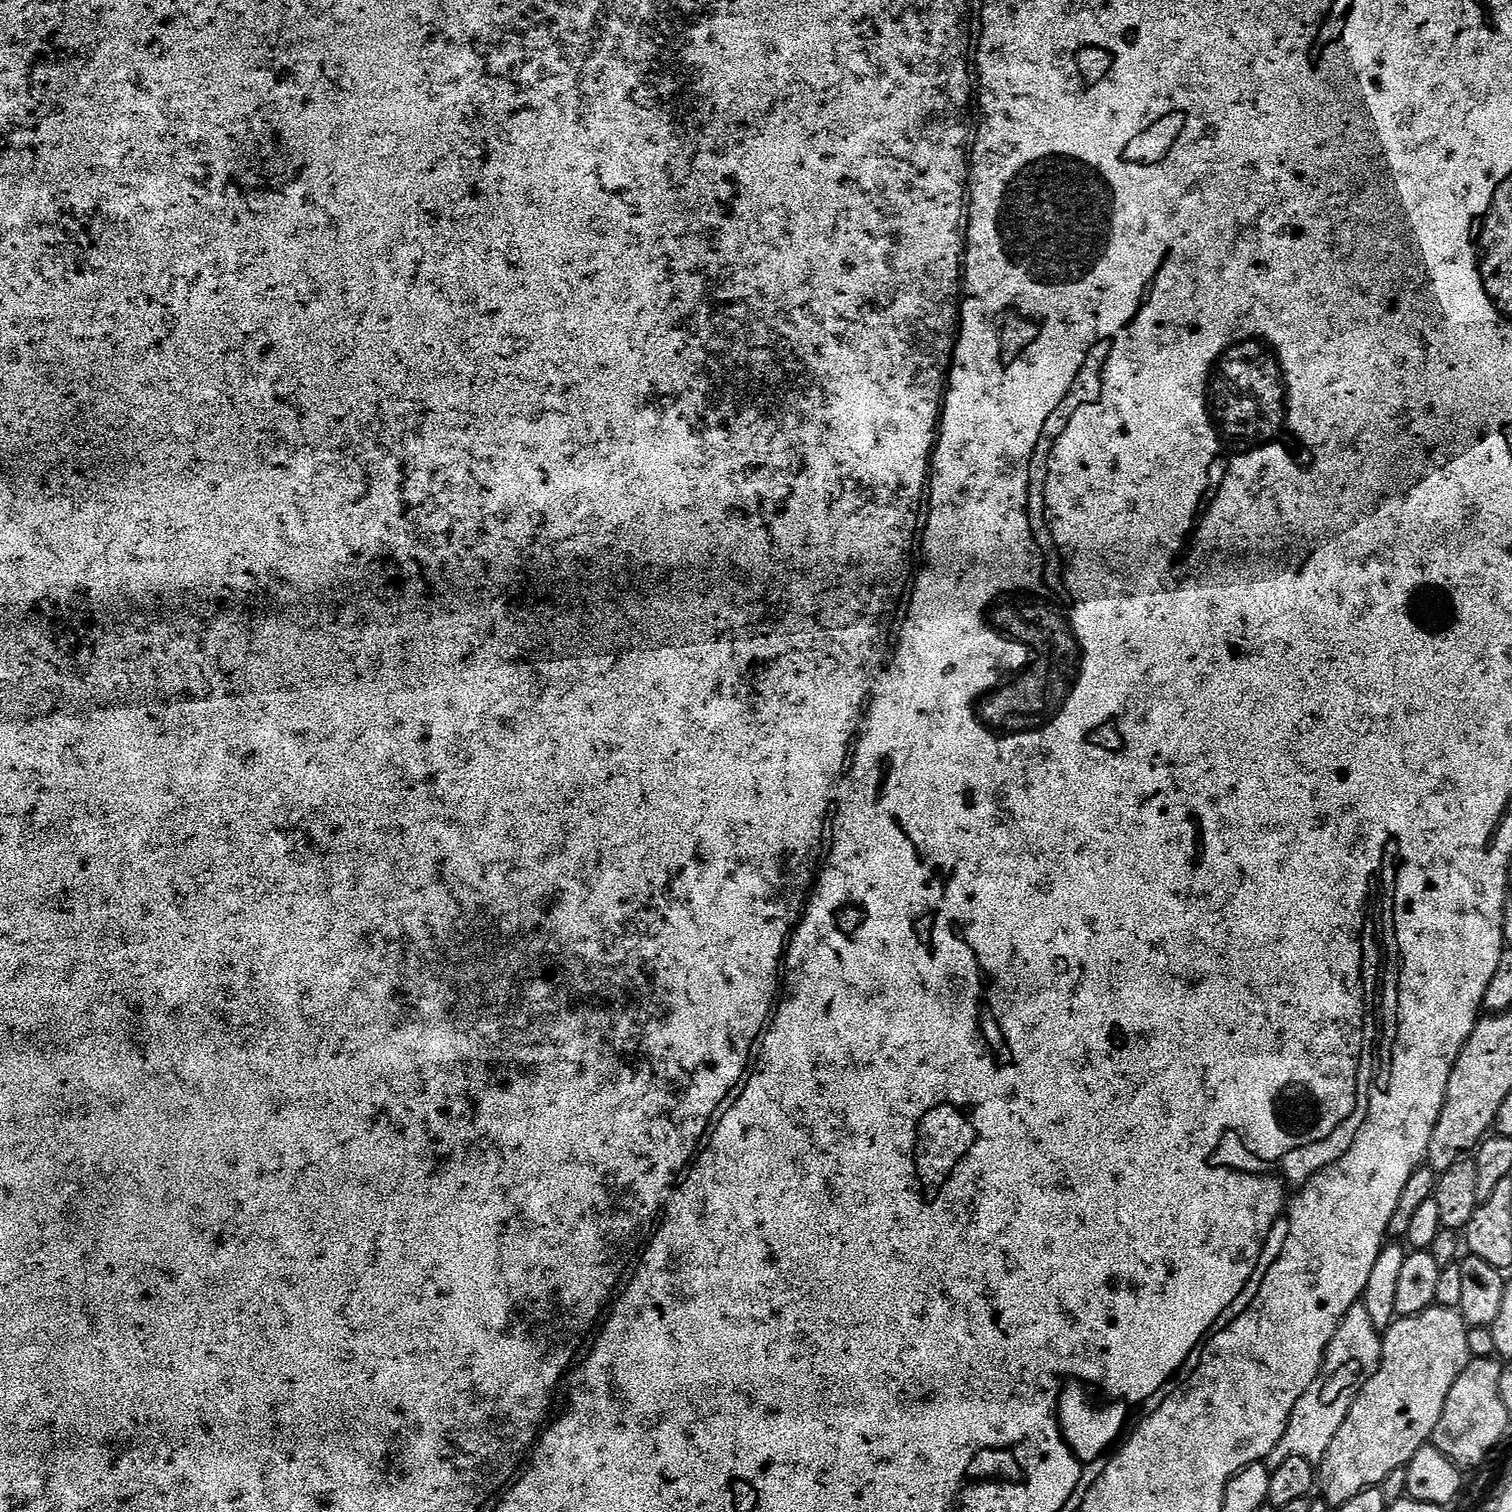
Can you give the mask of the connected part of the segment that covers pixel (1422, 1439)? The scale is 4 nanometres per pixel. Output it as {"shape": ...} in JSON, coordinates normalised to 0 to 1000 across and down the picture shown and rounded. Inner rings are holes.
{"shape":[[[948,864],[937,870],[921,873],[914,884],[915,895],[911,906],[896,925],[888,943],[885,943],[885,948],[882,948],[882,954],[880,954],[880,959],[877,959],[876,965],[872,969],[872,981],[872,983],[876,983],[874,989],[879,995],[893,993],[896,988],[915,982],[916,978],[923,971],[931,970],[935,964],[935,962],[938,962],[938,959],[946,953],[951,943],[951,938],[954,938],[959,917],[964,914],[964,909],[967,909],[967,906],[970,906],[971,903],[972,899],[971,880],[971,876],[962,865]]]}

